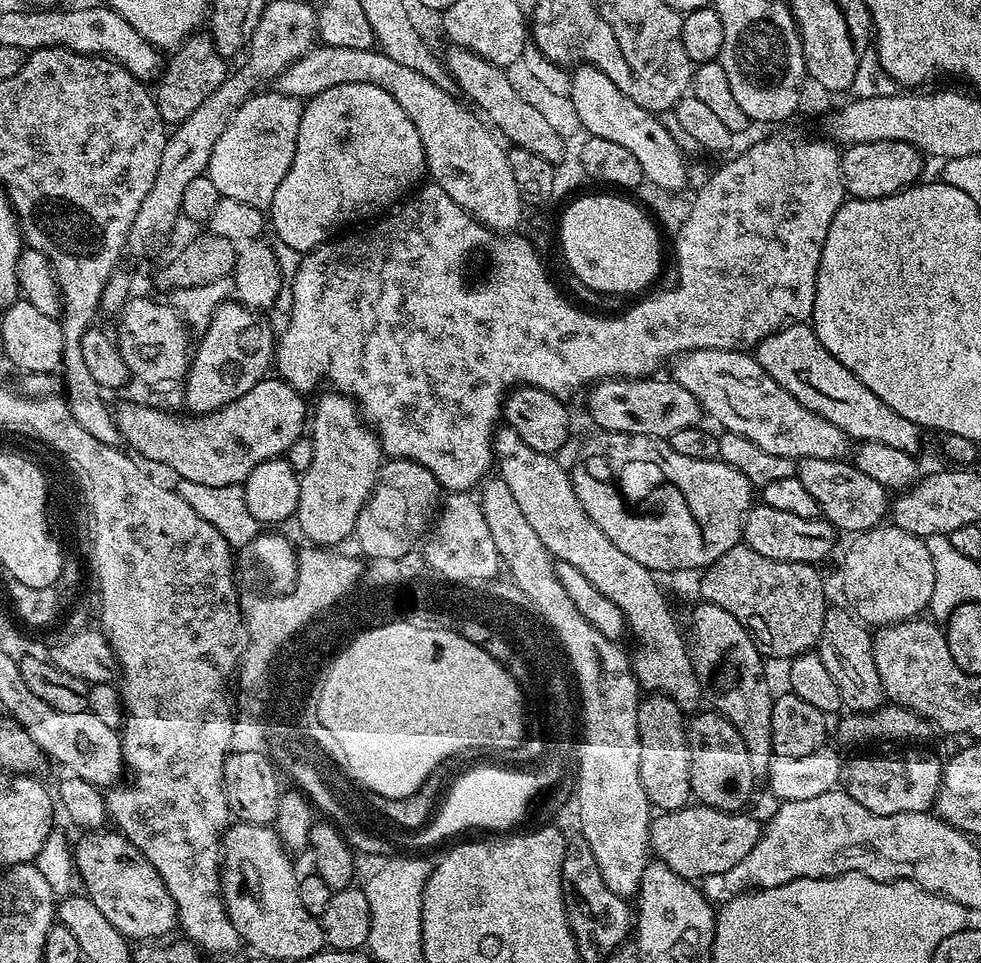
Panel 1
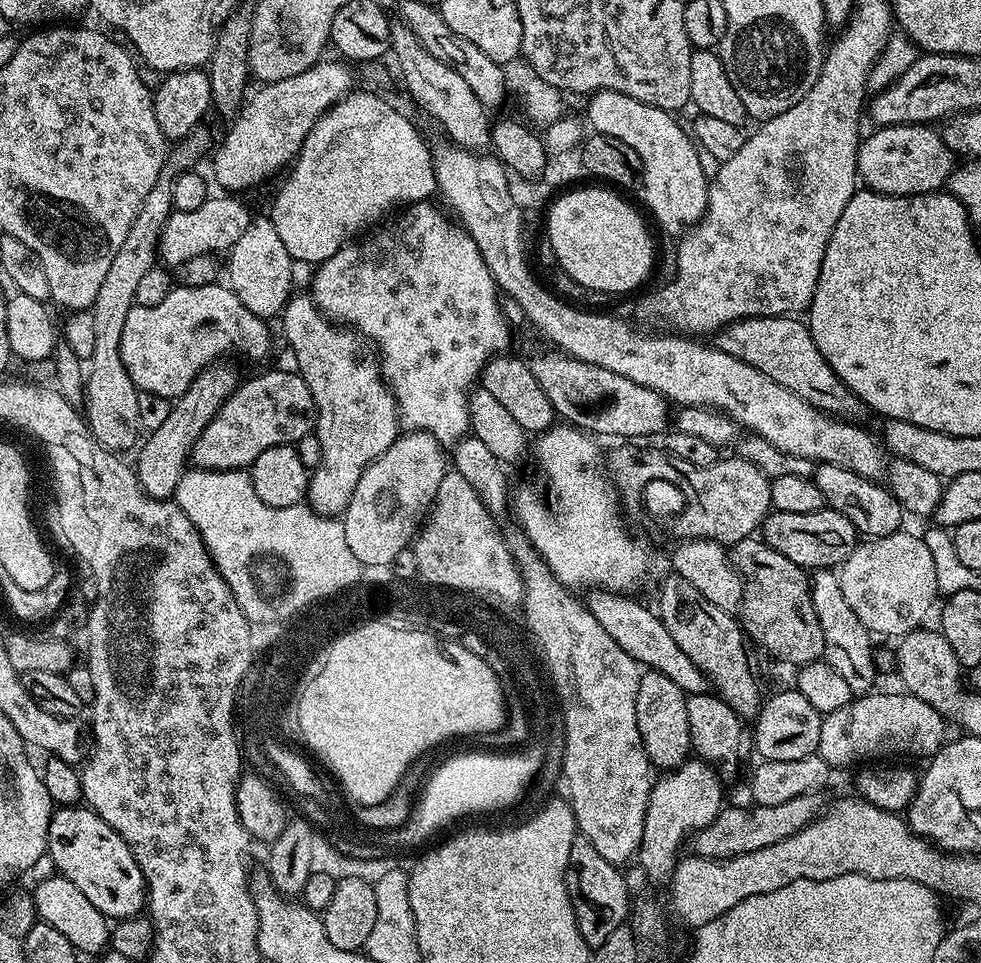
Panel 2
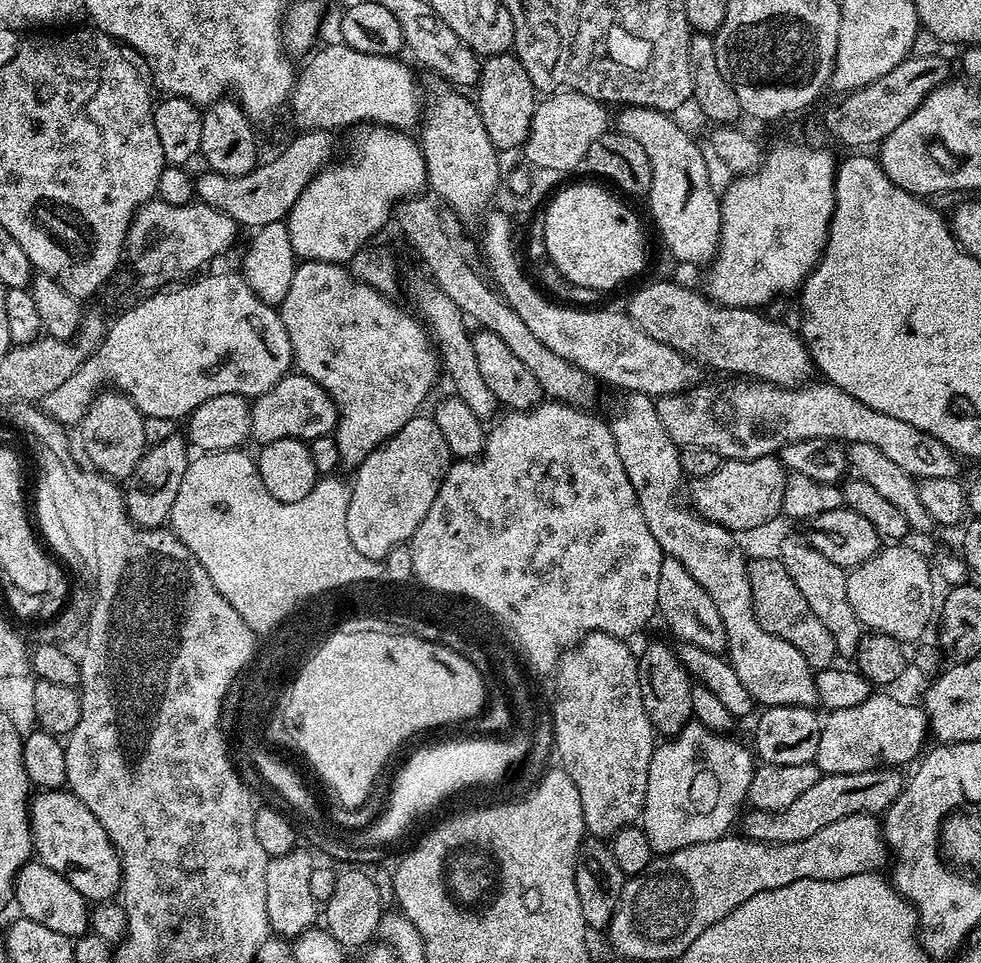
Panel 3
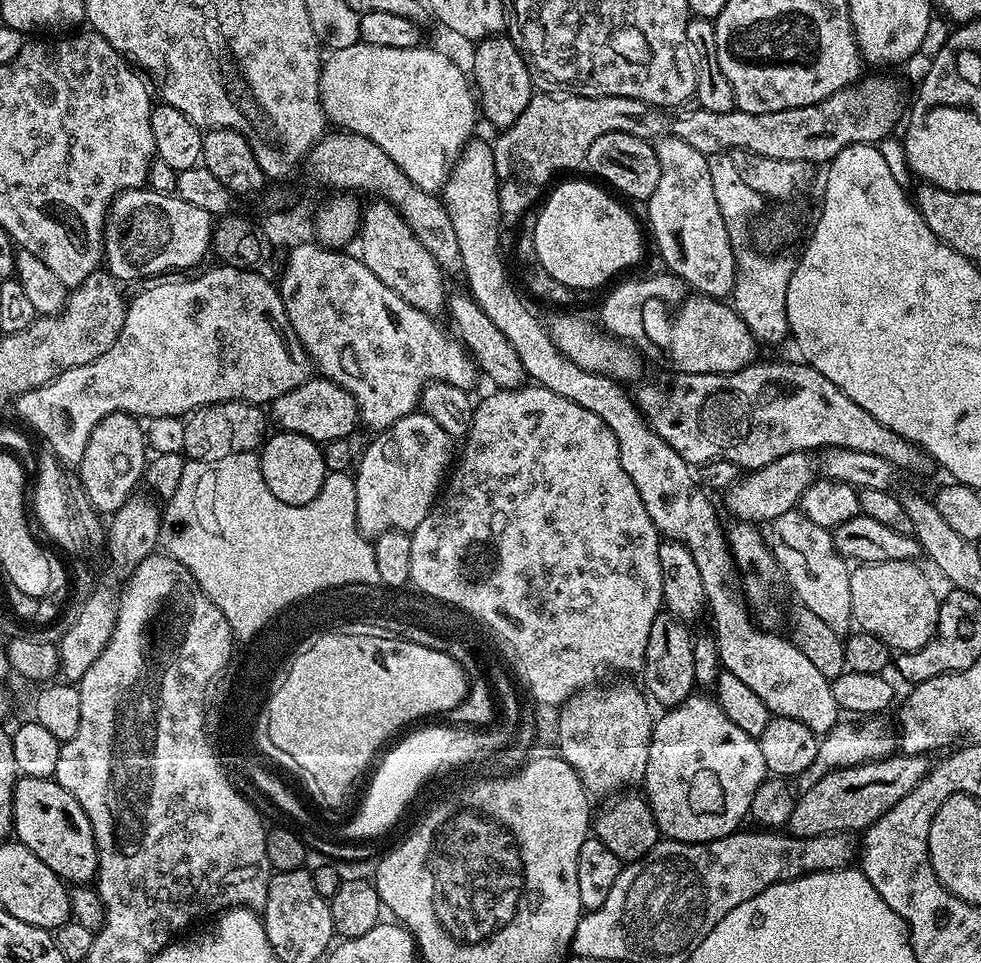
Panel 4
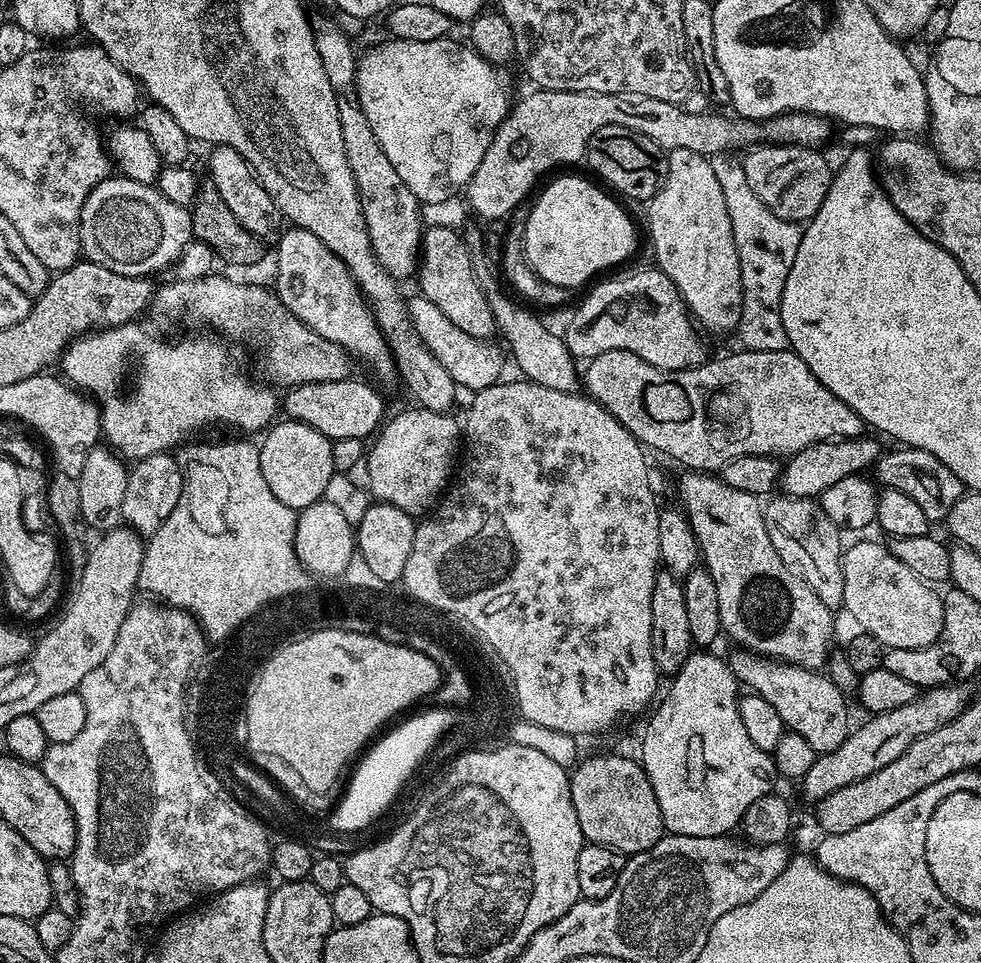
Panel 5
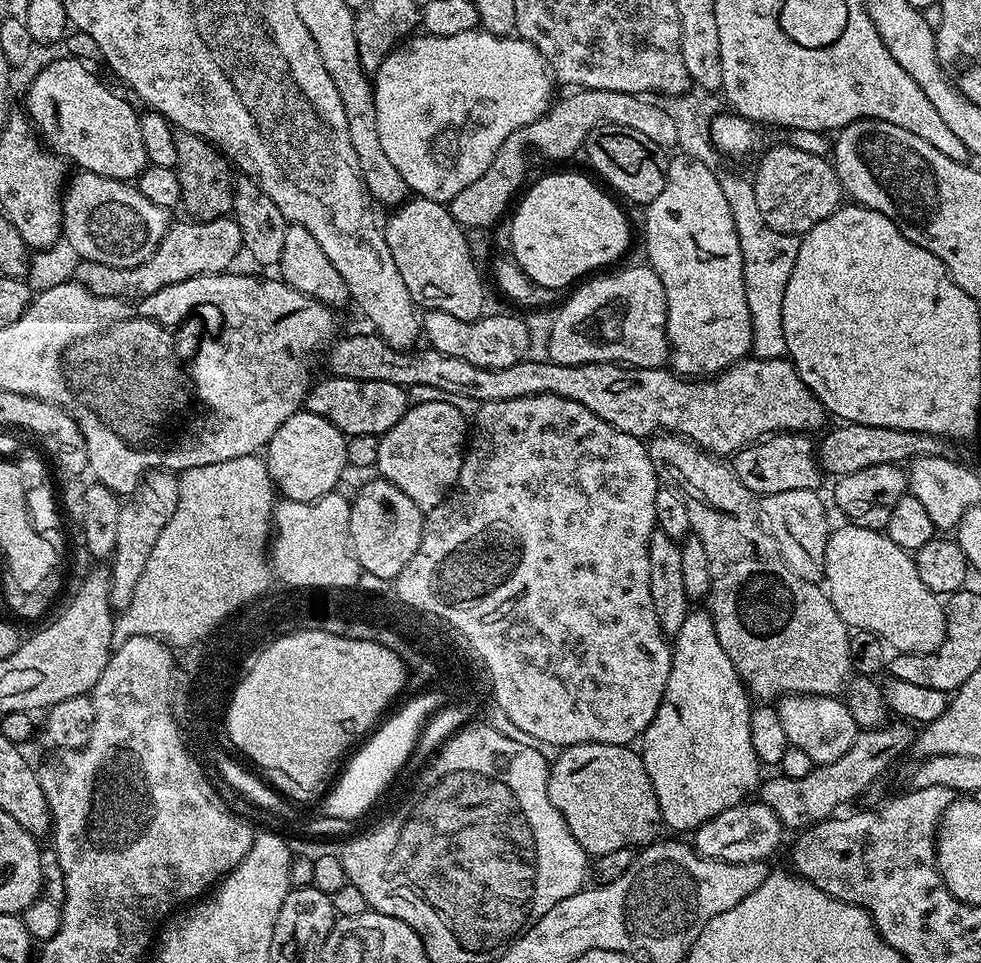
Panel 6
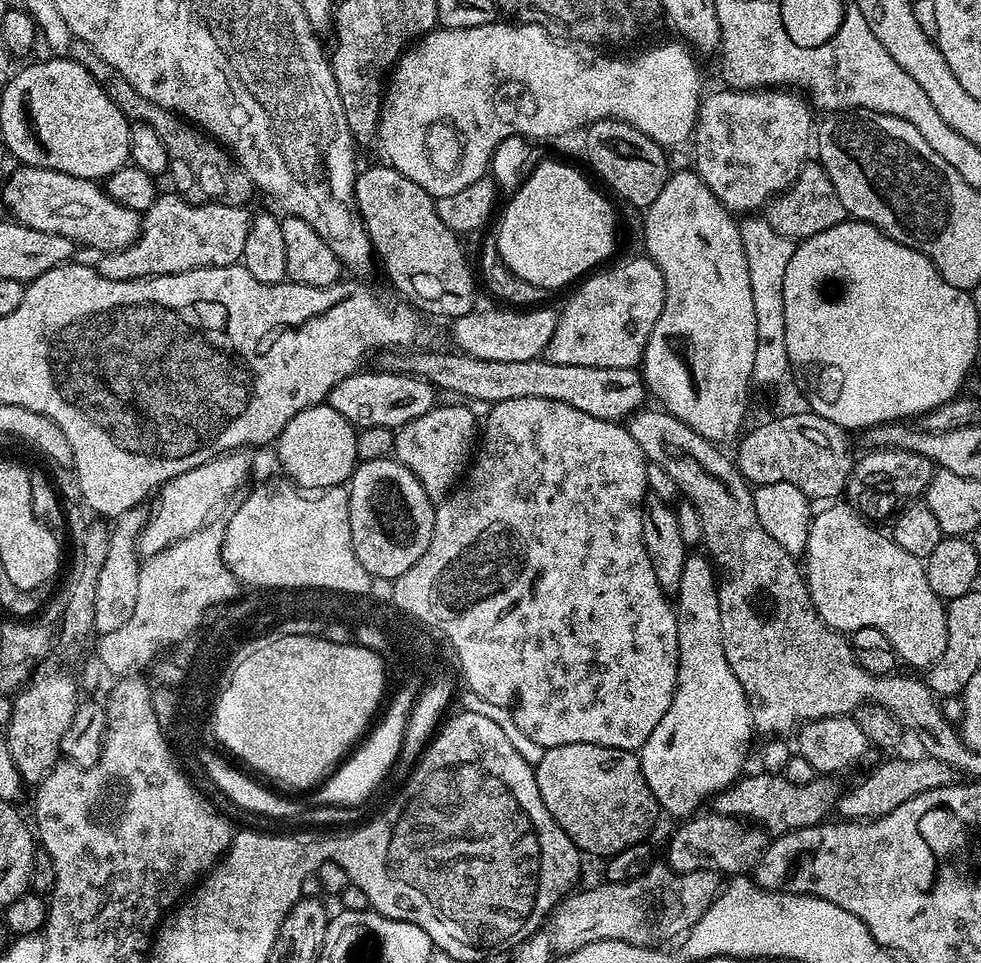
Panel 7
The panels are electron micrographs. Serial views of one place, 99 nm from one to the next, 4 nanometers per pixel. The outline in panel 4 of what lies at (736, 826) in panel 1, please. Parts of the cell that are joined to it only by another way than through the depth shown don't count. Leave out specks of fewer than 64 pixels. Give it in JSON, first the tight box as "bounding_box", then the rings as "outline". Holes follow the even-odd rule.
{"bounding_box":[786,754,929,836],"outline":[[[893,754],[875,763],[830,772],[812,789],[796,796],[796,805],[786,825],[787,831],[793,836],[825,836],[831,832],[856,834],[856,831],[866,830],[875,820],[882,818],[882,814],[898,806],[898,802],[902,802],[902,798],[906,798],[918,782],[922,782],[929,767],[927,755]]]}

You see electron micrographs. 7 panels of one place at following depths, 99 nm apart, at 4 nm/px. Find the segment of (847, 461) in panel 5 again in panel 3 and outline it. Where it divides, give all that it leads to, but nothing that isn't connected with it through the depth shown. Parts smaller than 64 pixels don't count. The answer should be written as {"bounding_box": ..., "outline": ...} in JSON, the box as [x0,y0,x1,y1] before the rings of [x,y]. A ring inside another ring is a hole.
{"bounding_box":[690,455,789,534],"outline":[[[775,455],[754,458],[753,460],[730,460],[725,459],[709,476],[697,476],[690,484],[690,504],[695,511],[699,512],[705,520],[718,522],[718,526],[728,528],[731,532],[743,534],[751,528],[760,528],[763,524],[771,522],[775,516],[782,513],[782,494],[786,491],[786,482],[789,473],[779,458]]]}

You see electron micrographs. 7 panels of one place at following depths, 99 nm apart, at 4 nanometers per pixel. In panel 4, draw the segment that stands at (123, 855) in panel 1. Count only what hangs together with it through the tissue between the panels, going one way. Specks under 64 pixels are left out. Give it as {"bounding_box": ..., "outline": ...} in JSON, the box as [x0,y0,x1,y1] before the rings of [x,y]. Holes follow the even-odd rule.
{"bounding_box":[12,776,96,886],"outline":[[[20,776],[17,779],[12,791],[12,827],[15,839],[34,850],[34,854],[38,854],[38,858],[42,858],[42,862],[46,862],[46,866],[50,866],[50,870],[54,870],[54,874],[58,874],[61,880],[72,886],[95,881],[96,843],[90,818],[86,818],[86,810],[78,806],[74,794],[66,791],[55,778],[47,780]]]}

